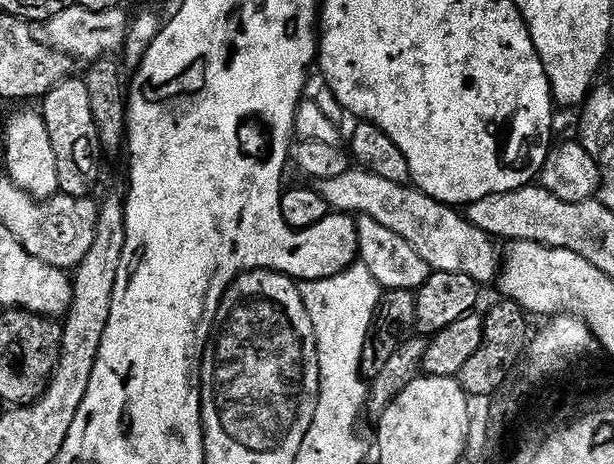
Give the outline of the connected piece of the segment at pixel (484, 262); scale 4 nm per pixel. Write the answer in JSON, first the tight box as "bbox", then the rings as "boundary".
{"bbox":[319,169,499,285],"boundary":[[[350,169],[339,173],[339,177],[320,180],[319,192],[334,212],[348,213],[353,217],[366,215],[379,221],[379,225],[387,225],[391,233],[399,233],[399,237],[403,237],[403,241],[407,241],[407,245],[411,245],[411,249],[415,249],[415,253],[419,253],[419,257],[423,257],[423,261],[427,261],[433,271],[467,273],[467,277],[471,277],[479,285],[486,285],[485,283],[492,279],[494,282],[498,278],[499,251],[493,248],[494,240],[475,229],[475,225],[471,225],[464,214],[455,212],[458,210],[450,204],[435,201],[430,195],[417,190],[416,186],[387,181],[383,177],[375,177],[375,173],[370,171]]]}

